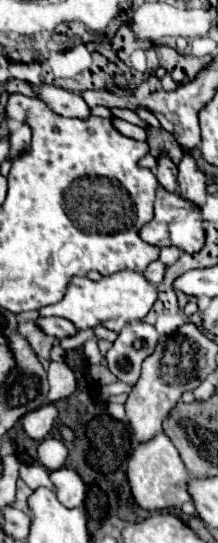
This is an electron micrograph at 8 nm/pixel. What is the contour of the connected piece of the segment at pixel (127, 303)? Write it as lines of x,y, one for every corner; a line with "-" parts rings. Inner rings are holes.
122,270
118,274
112,274
108,278
102,278
100,282
94,282
86,276
74,276
68,282
66,294
60,302
40,308
40,316
60,316
70,320
78,330
94,328
96,324
102,324
114,332
120,332
126,322
140,320
148,314
152,304
156,302
156,290
154,286
136,272

